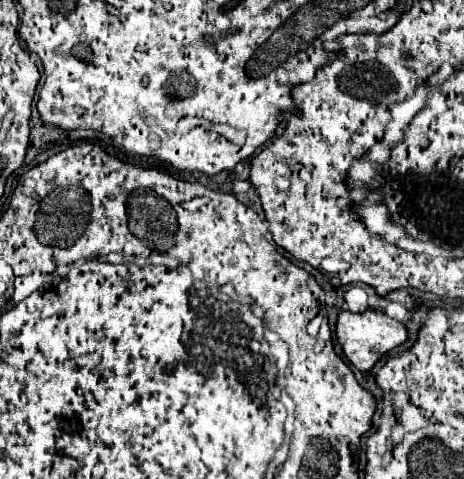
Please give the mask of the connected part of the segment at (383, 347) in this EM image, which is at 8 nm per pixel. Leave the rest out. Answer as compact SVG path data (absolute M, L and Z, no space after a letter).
M368 309L366 313L352 313L352 311L342 311L338 315L338 325L336 325L336 335L338 341L344 349L344 355L350 359L350 363L358 371L370 371L386 353L390 353L394 347L402 345L408 337L406 327L388 317L384 311L372 311Z

